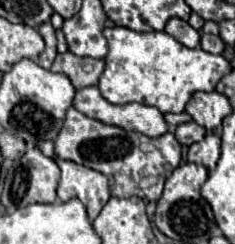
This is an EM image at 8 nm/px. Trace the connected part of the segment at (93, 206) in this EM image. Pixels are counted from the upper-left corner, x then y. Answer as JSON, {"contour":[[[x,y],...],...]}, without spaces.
{"contour":[[[36,142],[36,146],[46,156],[54,158],[54,162],[62,170],[60,184],[58,184],[58,198],[62,202],[66,202],[70,198],[78,198],[86,206],[88,218],[94,220],[100,214],[100,210],[104,208],[104,204],[110,200],[108,178],[104,174],[92,170],[92,168],[86,168],[86,166],[80,166],[76,162],[56,158],[52,142]]]}

